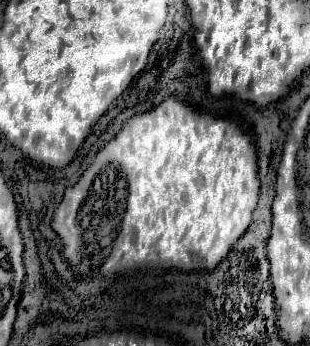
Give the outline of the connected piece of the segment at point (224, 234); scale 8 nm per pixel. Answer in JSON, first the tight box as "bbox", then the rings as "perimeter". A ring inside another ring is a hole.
{"bbox":[52,94,260,276],"perimeter":[[[174,94],[164,98],[156,108],[150,112],[140,112],[132,116],[122,130],[96,154],[94,162],[88,166],[88,170],[80,176],[80,180],[70,186],[64,192],[62,202],[56,208],[52,228],[58,232],[58,236],[64,242],[64,256],[80,276],[110,276],[114,272],[126,272],[142,266],[162,266],[162,268],[180,268],[184,272],[200,270],[200,268],[214,268],[218,262],[226,258],[230,252],[232,244],[246,232],[246,228],[252,222],[252,212],[258,202],[258,192],[260,192],[260,182],[258,182],[258,154],[256,154],[256,144],[250,134],[246,134],[240,124],[236,124],[230,118],[220,118],[220,116],[210,116],[206,112],[200,112],[188,104],[184,104],[180,98]]]}

